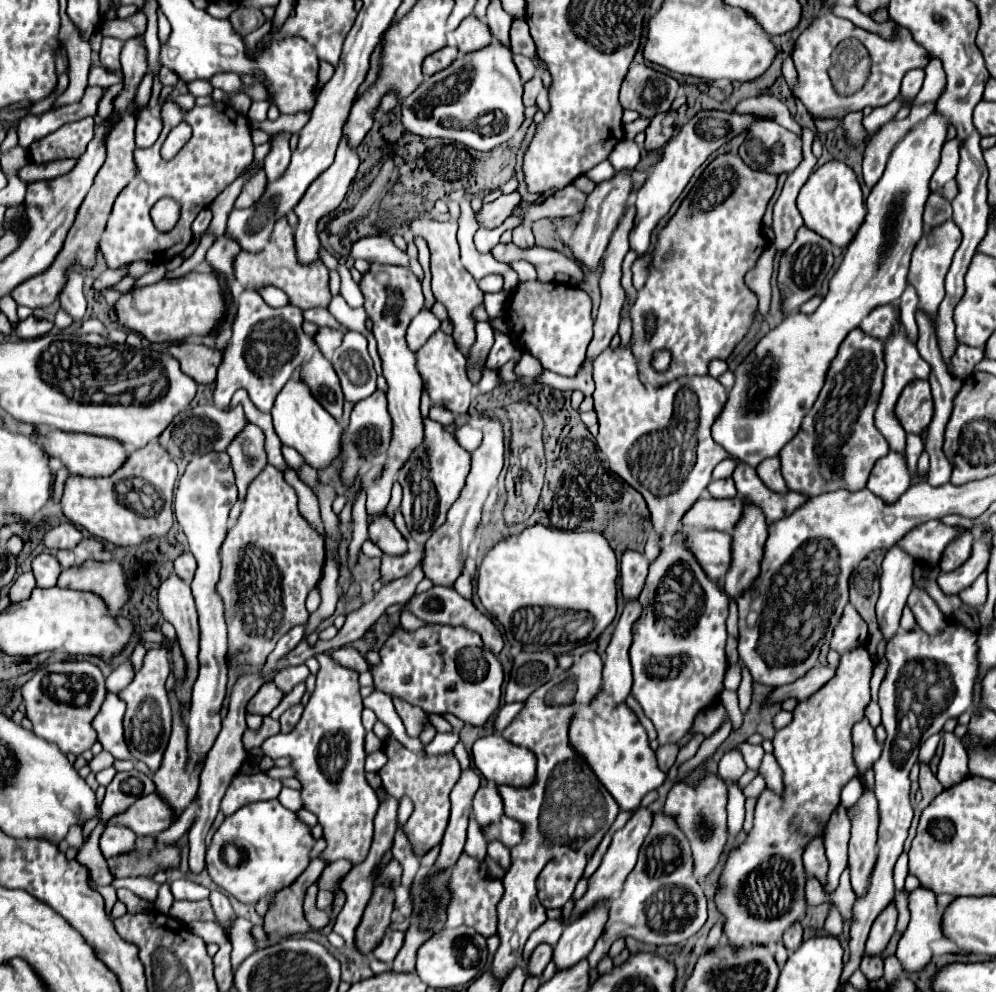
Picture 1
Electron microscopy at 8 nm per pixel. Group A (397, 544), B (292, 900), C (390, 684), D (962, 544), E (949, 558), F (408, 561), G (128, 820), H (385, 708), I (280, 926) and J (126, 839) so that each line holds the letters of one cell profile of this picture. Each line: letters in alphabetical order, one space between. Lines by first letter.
A
B I
C
D E
F
G
H
J

